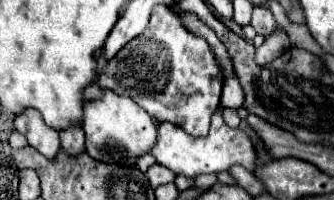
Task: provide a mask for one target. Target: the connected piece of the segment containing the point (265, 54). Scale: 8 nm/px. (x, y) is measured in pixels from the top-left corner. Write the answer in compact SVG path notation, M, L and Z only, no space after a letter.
M277 29L275 33L271 33L265 43L261 47L257 47L255 51L255 61L257 65L269 65L269 61L275 61L281 53L285 53L285 49L289 49L289 37L285 35L283 29Z

